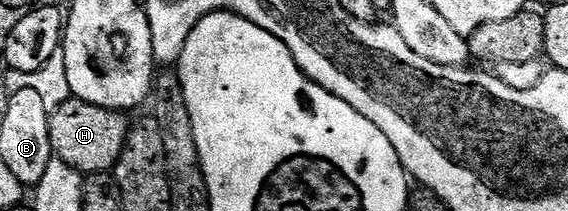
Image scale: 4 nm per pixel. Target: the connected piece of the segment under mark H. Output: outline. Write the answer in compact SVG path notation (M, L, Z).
M70 99L49 114L49 134L56 160L67 163L82 175L108 173L114 168L127 143L131 128L126 114L119 109L95 107L95 103Z

